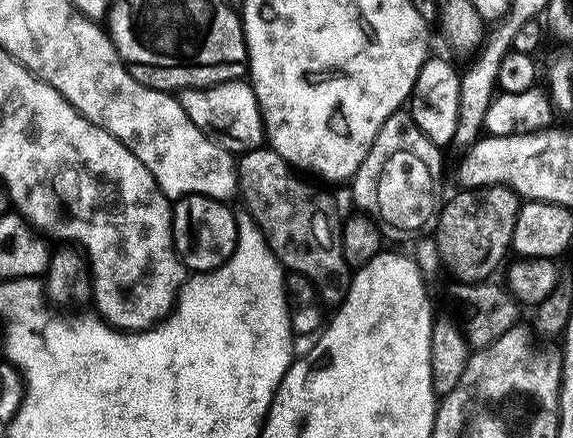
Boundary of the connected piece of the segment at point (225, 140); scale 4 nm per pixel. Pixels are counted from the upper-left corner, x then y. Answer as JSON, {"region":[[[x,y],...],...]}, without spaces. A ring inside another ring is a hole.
{"region":[[[247,79],[227,80],[221,84],[210,84],[198,88],[179,89],[178,99],[186,118],[198,126],[216,143],[233,154],[251,152],[265,143],[264,114],[251,83]]]}

